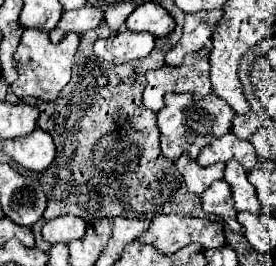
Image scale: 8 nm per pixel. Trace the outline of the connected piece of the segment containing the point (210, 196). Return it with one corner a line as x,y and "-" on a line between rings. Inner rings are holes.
217,180
213,186
209,186
209,190
201,194
201,204
205,212
219,216
233,232
241,230
241,224
235,218
237,210
233,208
231,186
225,180

